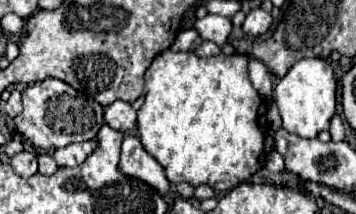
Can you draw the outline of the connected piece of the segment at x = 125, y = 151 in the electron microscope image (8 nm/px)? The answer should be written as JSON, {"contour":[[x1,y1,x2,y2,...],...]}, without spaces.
{"contour":[[127,134,121,144,121,160,119,170,127,176,133,176,151,188,155,188,161,196,169,192,169,180,165,176,165,168,145,152,141,140,133,134]]}

